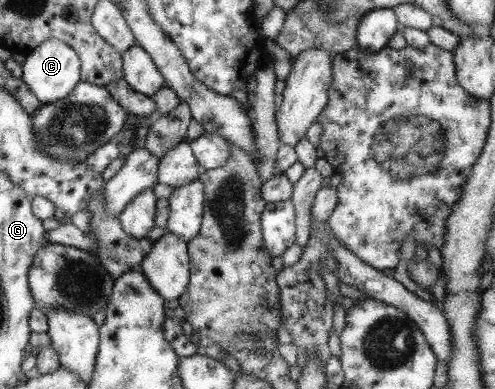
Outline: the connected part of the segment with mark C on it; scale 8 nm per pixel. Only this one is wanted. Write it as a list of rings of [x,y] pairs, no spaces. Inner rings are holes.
[[[56,38],[41,42],[35,49],[32,49],[32,52],[25,55],[20,66],[22,74],[19,79],[24,82],[41,104],[59,101],[68,96],[74,90],[74,85],[80,81],[78,55],[66,43]]]

